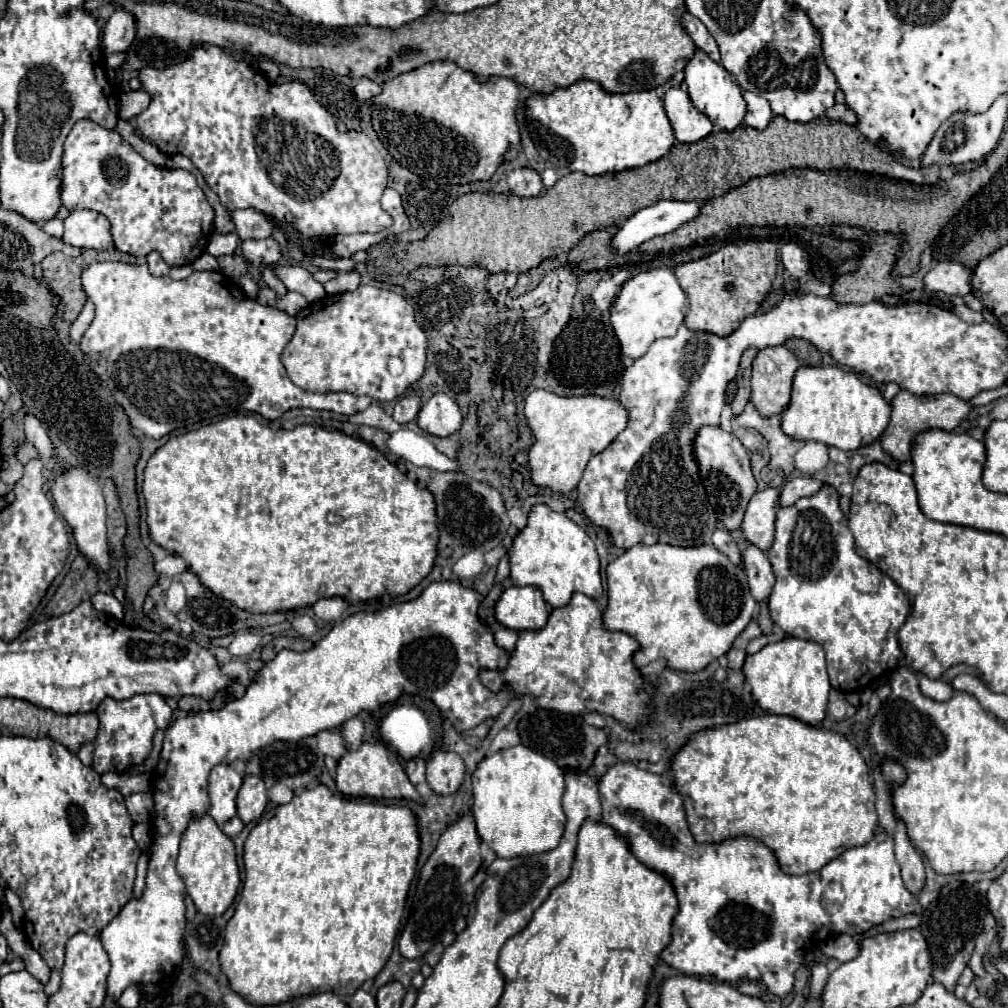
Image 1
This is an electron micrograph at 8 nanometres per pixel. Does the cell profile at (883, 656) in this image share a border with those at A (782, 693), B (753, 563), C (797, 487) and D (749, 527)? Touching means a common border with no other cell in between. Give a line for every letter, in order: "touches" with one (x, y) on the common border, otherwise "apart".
A: touches (822, 651)
B: touches (773, 572)
C: touches (803, 497)
D: touches (775, 529)

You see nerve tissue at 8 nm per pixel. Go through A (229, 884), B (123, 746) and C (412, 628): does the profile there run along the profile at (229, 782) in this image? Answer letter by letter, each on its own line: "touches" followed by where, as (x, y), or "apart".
A: touches (214, 820)
B: apart
C: touches (208, 780)

